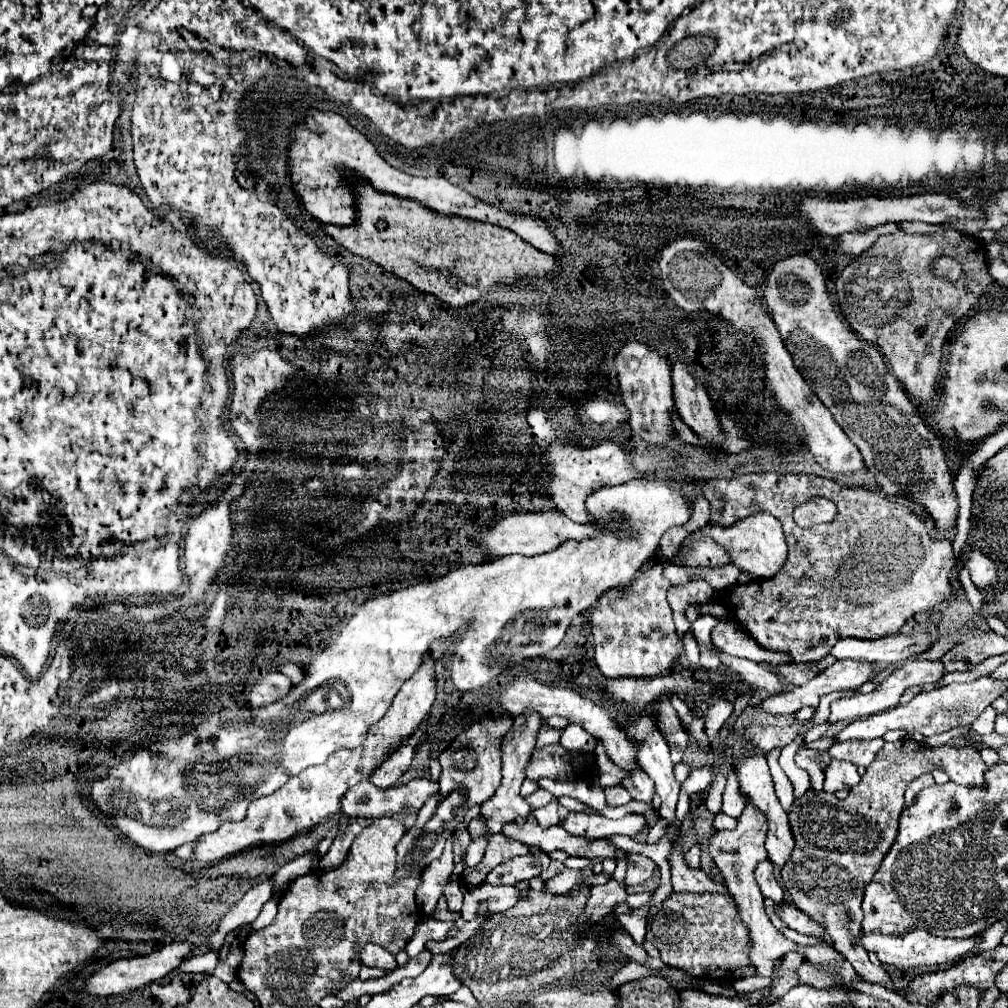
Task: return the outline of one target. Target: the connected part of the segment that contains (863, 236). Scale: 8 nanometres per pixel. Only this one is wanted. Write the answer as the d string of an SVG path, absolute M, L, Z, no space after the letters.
M888 222L888 224L882 224L878 228L870 228L866 232L850 232L850 234L842 234L840 236L840 252L842 254L848 254L848 256L860 256L866 248L870 248L880 236L886 236L886 234L894 234L898 230L898 222Z

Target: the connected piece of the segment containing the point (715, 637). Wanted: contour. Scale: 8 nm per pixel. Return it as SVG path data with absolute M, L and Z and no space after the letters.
M718 622L716 628L712 630L712 644L718 646L718 650L724 654L748 658L760 664L786 666L794 662L784 652L772 652L766 648L760 648L760 644L754 638L748 638L748 634L744 634L744 628L738 626L736 622Z

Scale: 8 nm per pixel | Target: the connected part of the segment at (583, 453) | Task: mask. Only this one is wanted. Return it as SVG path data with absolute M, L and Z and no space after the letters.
M602 442L594 448L576 448L568 444L552 444L548 448L548 462L550 466L544 468L544 476L540 480L540 488L546 494L546 498L568 518L572 518L578 524L594 524L596 518L586 510L586 498L594 492L598 492L604 486L616 486L630 480L646 478L640 470L634 468L634 464L626 458L624 450L616 446L614 442Z

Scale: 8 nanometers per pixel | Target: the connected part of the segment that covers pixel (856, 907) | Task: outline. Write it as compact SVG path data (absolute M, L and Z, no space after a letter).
M902 738L884 744L876 760L866 768L862 780L850 788L846 800L838 800L834 794L808 790L792 804L788 814L796 838L796 850L782 868L784 890L790 894L796 908L826 926L828 936L834 940L834 948L854 966L862 980L882 984L888 990L894 990L892 976L884 968L874 966L868 960L866 950L856 946L862 932L862 892L864 884L870 882L896 840L898 818L904 808L904 792L908 784L934 768L944 770L956 784L982 786L988 764L984 764L980 752L972 746L954 748L944 744L940 748L930 748L910 738Z

